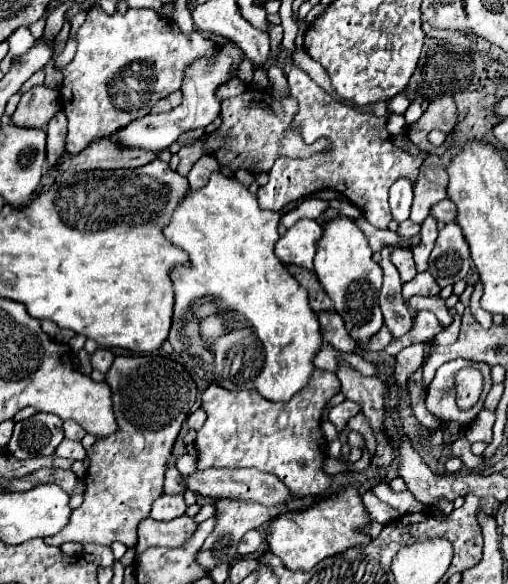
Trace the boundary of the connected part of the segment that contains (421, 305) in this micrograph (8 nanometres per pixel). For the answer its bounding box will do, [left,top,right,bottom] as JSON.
[408,297,452,327]

